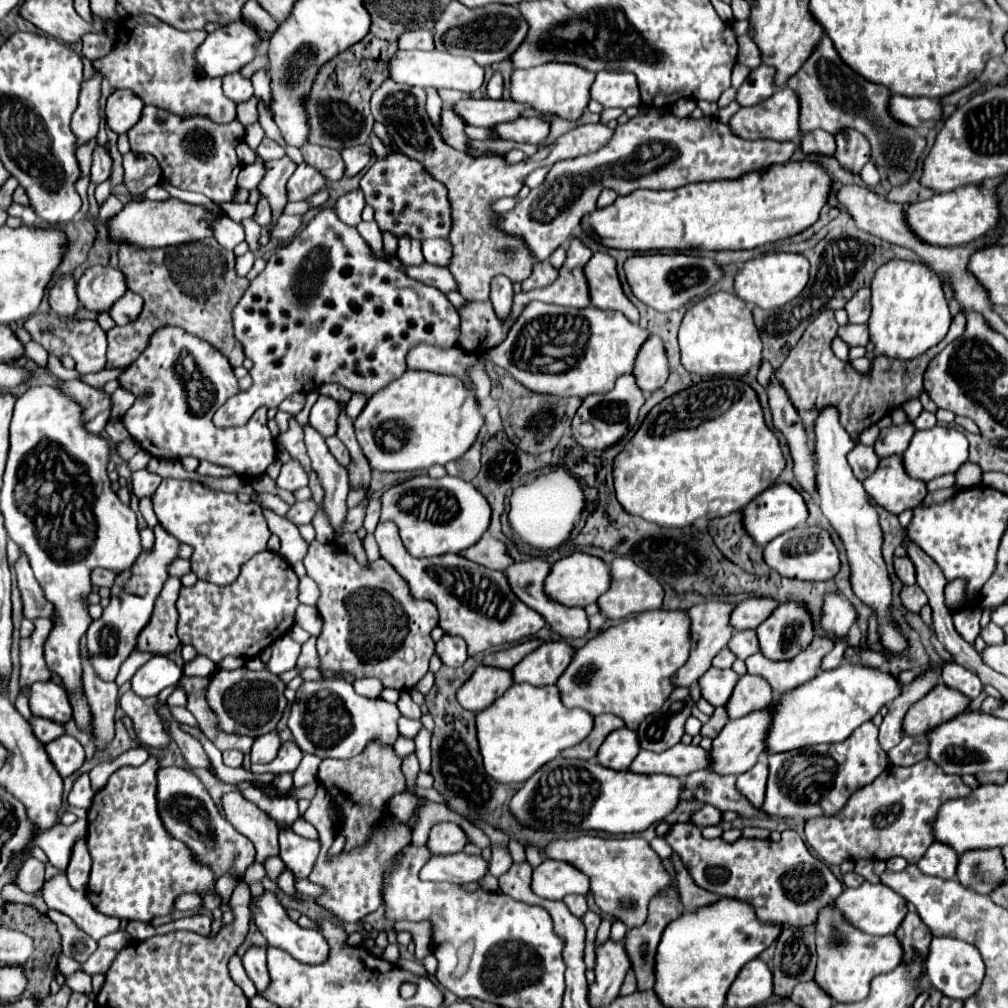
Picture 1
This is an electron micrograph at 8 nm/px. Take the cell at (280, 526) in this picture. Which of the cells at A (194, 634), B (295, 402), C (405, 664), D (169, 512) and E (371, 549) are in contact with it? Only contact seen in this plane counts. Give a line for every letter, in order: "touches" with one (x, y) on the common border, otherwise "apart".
A: touches (285, 559)
B: apart
C: touches (306, 553)
D: touches (266, 522)
E: apart

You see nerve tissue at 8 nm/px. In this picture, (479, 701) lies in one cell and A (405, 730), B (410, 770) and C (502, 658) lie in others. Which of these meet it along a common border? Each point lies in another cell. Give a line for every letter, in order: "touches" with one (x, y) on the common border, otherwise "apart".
A: apart
B: apart
C: touches (496, 666)

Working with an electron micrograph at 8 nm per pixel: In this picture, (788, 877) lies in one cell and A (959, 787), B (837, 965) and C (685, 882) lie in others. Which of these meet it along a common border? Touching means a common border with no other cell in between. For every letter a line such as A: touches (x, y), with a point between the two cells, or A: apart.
A: touches (813, 853)
B: touches (820, 908)
C: touches (692, 877)

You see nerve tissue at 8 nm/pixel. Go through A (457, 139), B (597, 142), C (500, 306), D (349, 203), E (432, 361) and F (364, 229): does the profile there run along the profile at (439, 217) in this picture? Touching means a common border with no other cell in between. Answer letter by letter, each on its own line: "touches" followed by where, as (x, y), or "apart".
A: apart
B: touches (438, 182)
C: apart
D: touches (363, 195)
E: apart
F: touches (377, 225)

